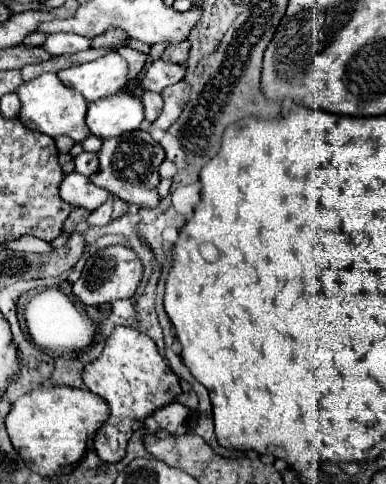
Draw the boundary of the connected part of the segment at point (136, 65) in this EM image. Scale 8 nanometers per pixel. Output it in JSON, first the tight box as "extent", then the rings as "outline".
{"extent":[116,46,148,80],"outline":[[[120,46],[116,52],[128,62],[128,78],[130,78],[130,80],[132,80],[132,78],[138,78],[138,74],[142,72],[148,56],[142,54],[142,52],[136,52],[136,50],[128,48],[128,46]]]}

